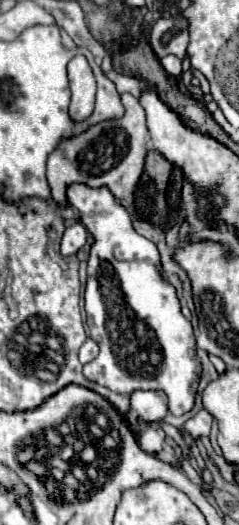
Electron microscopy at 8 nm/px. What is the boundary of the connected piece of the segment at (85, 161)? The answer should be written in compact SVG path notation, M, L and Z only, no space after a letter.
M124 93L122 105L124 105L122 117L96 123L88 131L60 141L56 151L52 151L52 155L48 157L48 183L52 189L52 201L58 207L64 207L68 203L66 189L72 183L84 183L94 189L108 187L118 201L130 197L132 191L136 189L148 153L146 149L148 127L144 109L140 107L140 101L134 95Z

